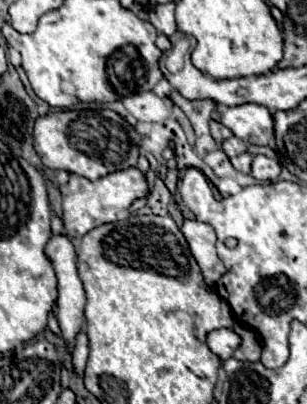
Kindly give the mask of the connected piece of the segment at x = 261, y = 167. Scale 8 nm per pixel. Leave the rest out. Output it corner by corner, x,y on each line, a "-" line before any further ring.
255,155
255,163
251,165
251,175
259,181
279,181
281,165
277,159
269,159
265,155

